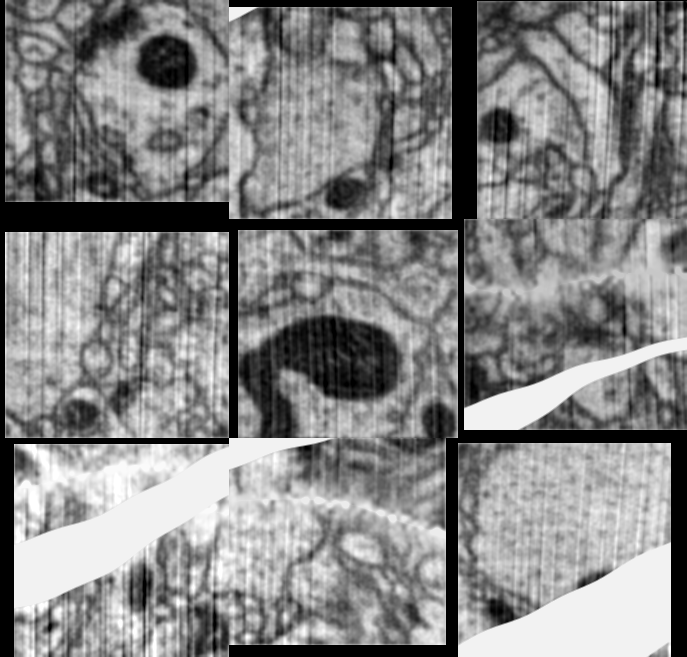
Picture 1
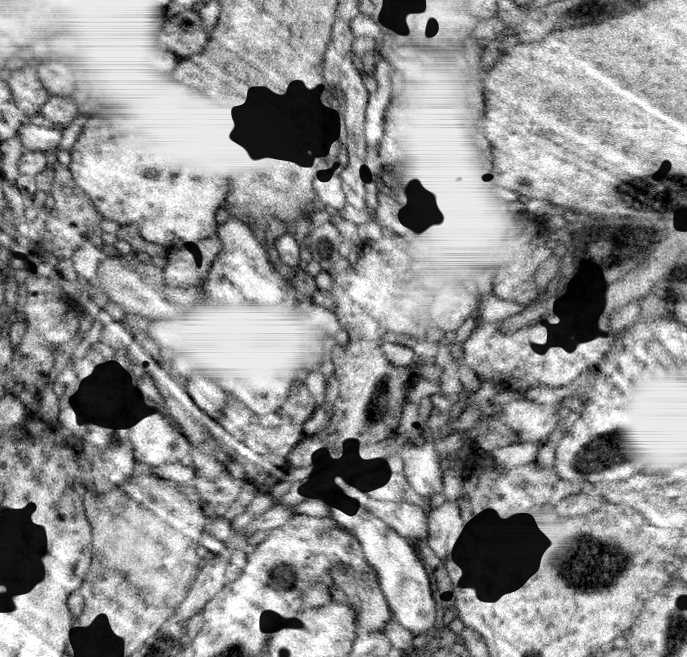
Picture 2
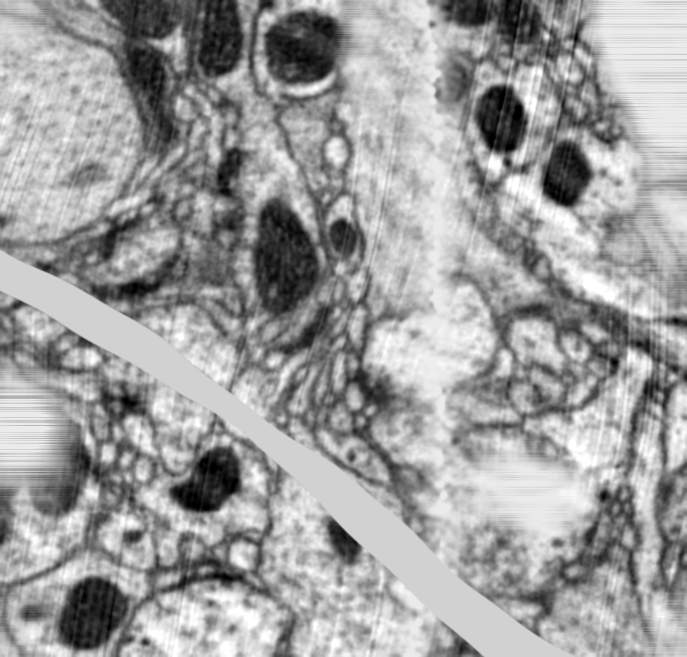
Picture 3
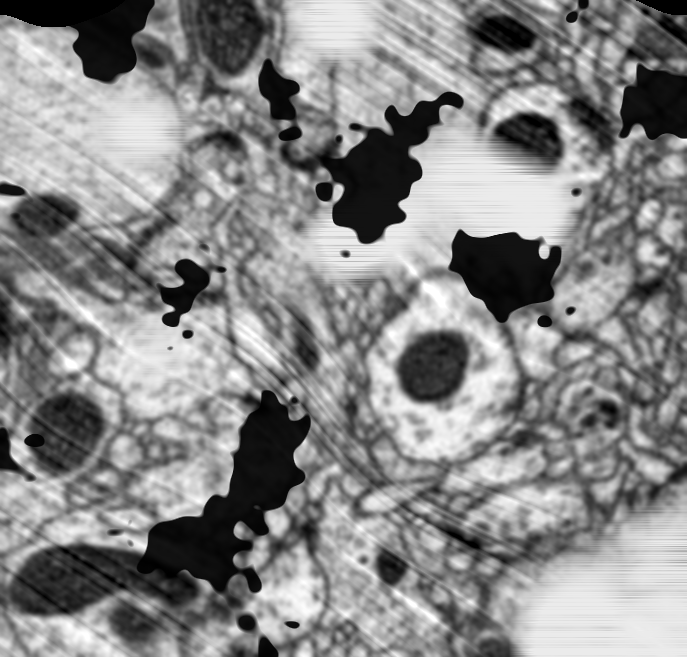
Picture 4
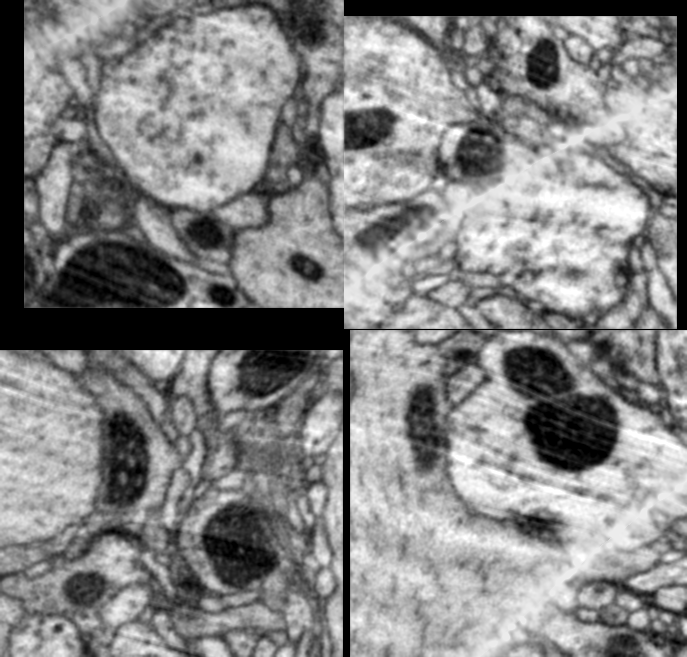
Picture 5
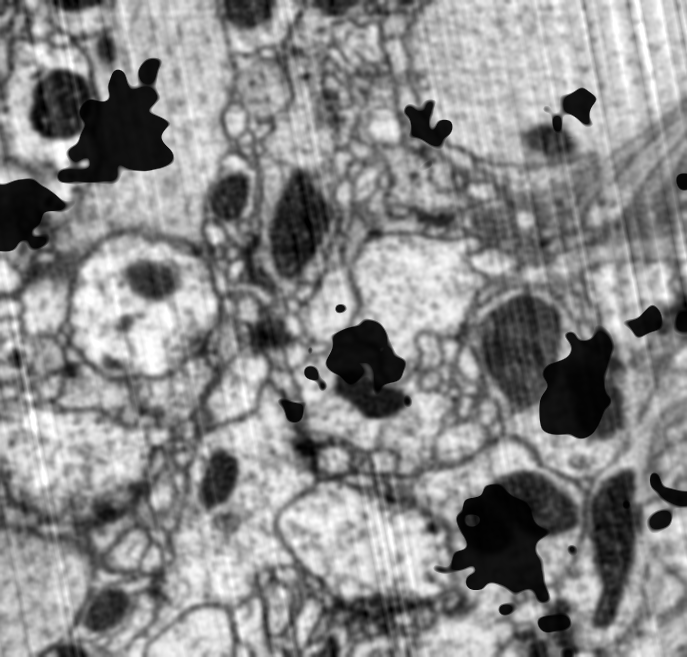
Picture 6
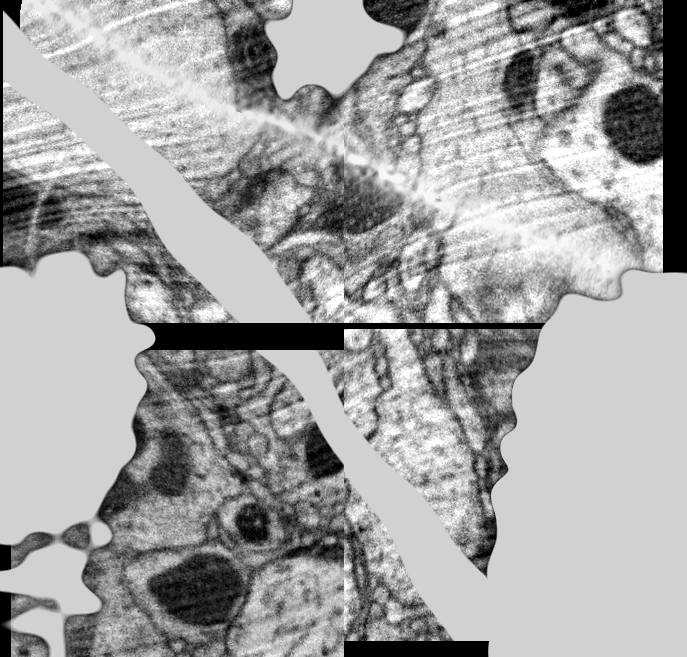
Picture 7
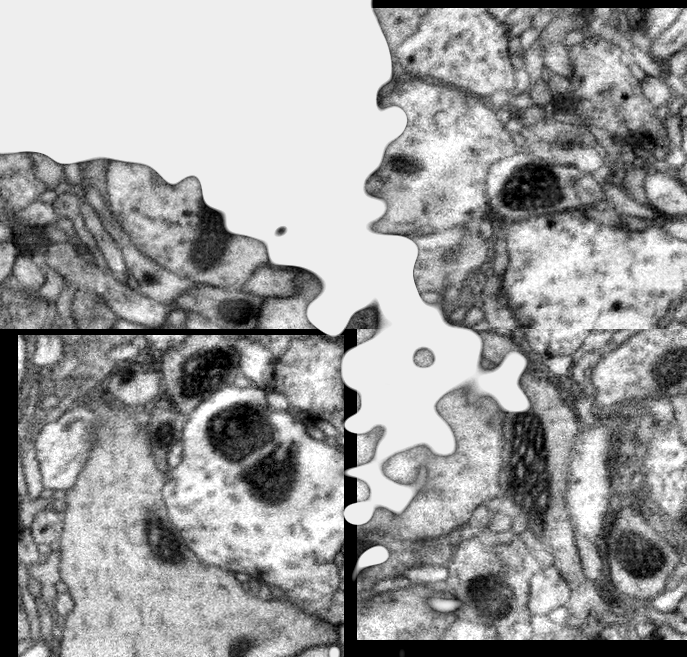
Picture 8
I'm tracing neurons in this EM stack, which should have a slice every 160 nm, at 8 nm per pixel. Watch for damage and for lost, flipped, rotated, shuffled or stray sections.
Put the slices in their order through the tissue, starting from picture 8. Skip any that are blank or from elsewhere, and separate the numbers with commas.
8, 5, 7, 3, 6, 4, 1, 2

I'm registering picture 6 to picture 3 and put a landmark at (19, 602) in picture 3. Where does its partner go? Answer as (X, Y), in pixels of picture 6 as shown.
(568, 500)

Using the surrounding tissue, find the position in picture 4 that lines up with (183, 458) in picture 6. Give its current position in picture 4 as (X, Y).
(411, 525)

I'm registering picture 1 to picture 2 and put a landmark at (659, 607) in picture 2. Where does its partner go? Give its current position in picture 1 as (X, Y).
(423, 412)

